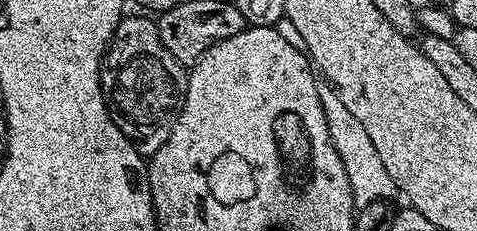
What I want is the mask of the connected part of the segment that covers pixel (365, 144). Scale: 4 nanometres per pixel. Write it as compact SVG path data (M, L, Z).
M318 73L314 76L314 84L320 93L320 105L324 109L324 117L328 121L328 133L332 137L332 145L336 153L340 153L340 161L344 161L344 169L348 173L348 181L352 185L352 197L355 208L372 205L377 199L393 200L396 188L392 177L388 177L388 169L384 169L384 161L376 153L376 145L372 145L372 137L348 109L344 109L344 101L340 101L334 92L334 86L326 82L326 78Z

